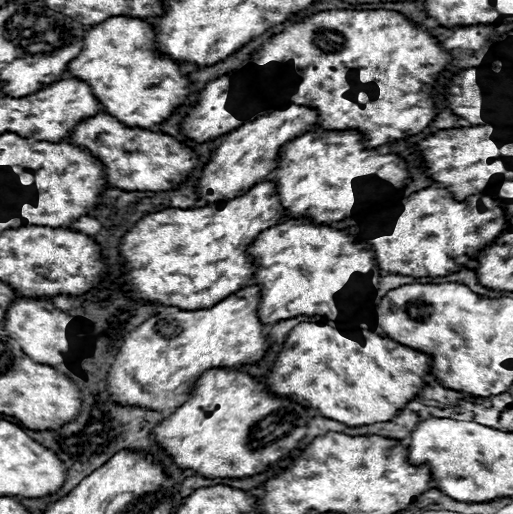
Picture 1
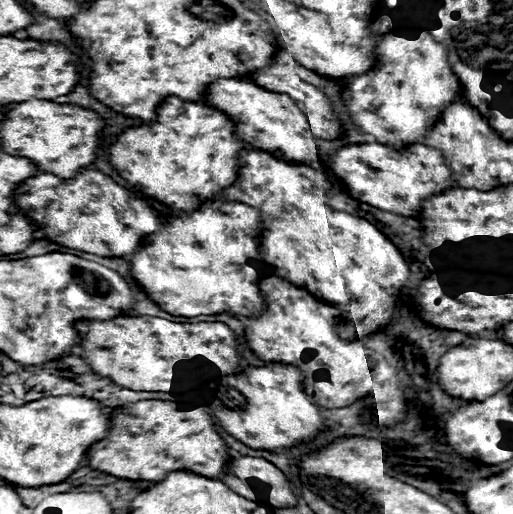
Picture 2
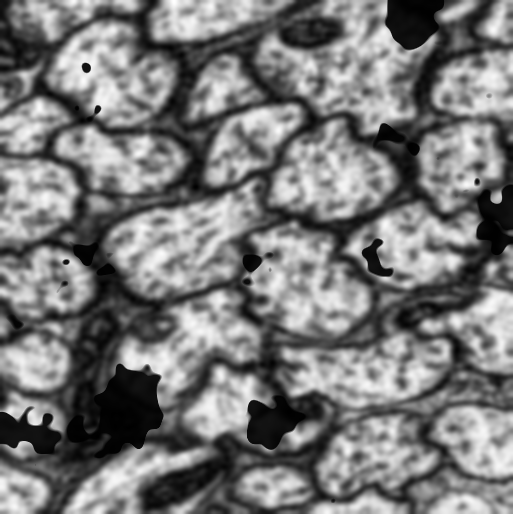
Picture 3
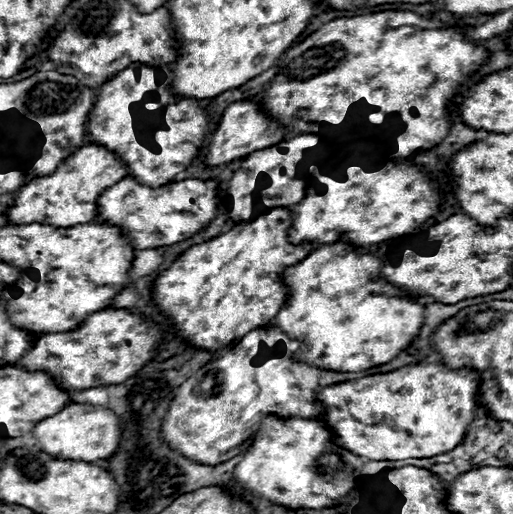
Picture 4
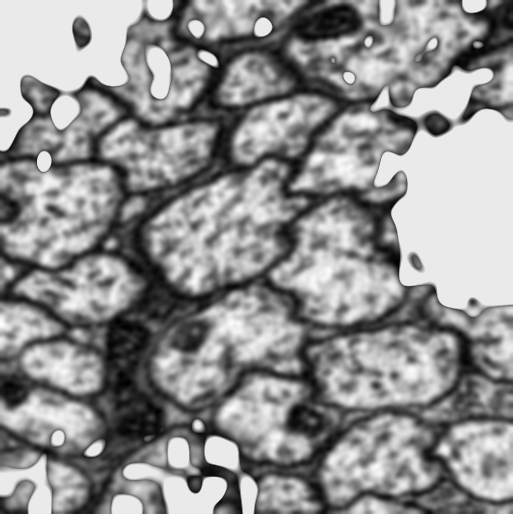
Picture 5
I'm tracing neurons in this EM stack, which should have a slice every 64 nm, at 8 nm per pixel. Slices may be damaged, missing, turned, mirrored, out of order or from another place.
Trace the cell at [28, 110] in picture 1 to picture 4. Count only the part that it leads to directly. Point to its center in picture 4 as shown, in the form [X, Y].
[72, 197]

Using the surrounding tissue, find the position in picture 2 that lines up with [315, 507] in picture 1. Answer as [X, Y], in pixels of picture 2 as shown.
[201, 463]

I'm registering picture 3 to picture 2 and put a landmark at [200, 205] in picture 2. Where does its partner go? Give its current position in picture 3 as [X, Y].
[292, 223]

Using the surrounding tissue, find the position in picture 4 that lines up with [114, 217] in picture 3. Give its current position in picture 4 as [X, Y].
[152, 269]

